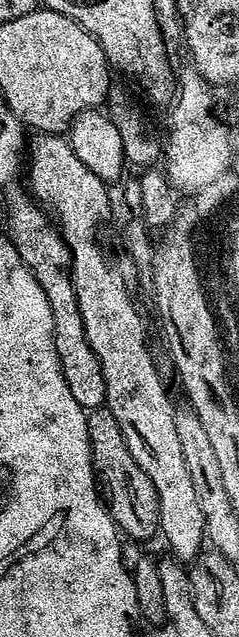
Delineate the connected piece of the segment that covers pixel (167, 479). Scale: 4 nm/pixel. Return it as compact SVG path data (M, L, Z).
M41 135L36 139L38 141L34 145L32 142L27 149L27 188L34 201L51 210L73 256L73 286L79 299L79 313L83 315L83 329L103 371L104 408L109 409L119 422L119 431L123 431L127 451L135 455L135 463L139 463L139 467L147 471L147 479L155 483L159 495L160 532L163 537L165 533L168 552L182 563L191 563L207 541L203 512L175 431L174 398L169 398L161 382L149 341L145 338L141 313L133 306L125 277L109 262L97 238L109 217L106 182L83 167L64 136Z

